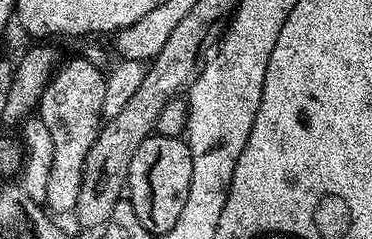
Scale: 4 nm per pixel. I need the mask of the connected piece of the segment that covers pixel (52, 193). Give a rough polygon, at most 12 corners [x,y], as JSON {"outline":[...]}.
{"outline":[[61,65],[42,92],[46,206],[71,215],[102,125],[105,71]]}

